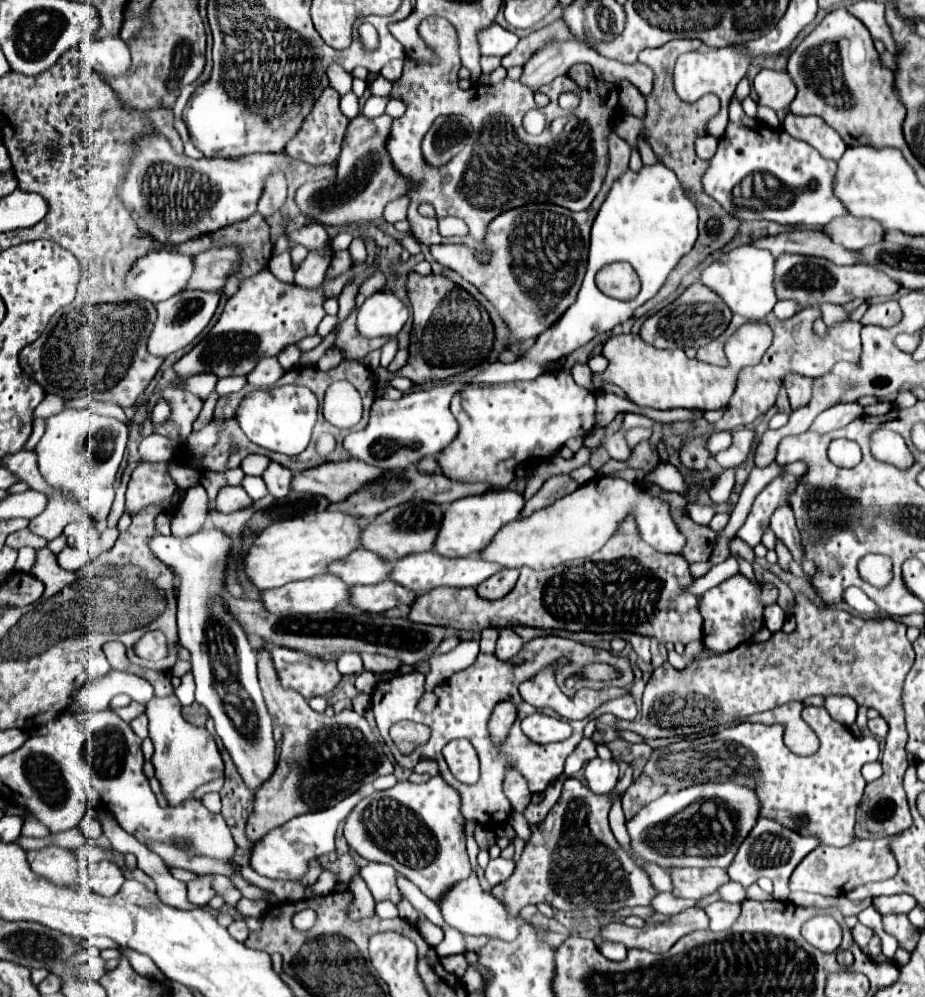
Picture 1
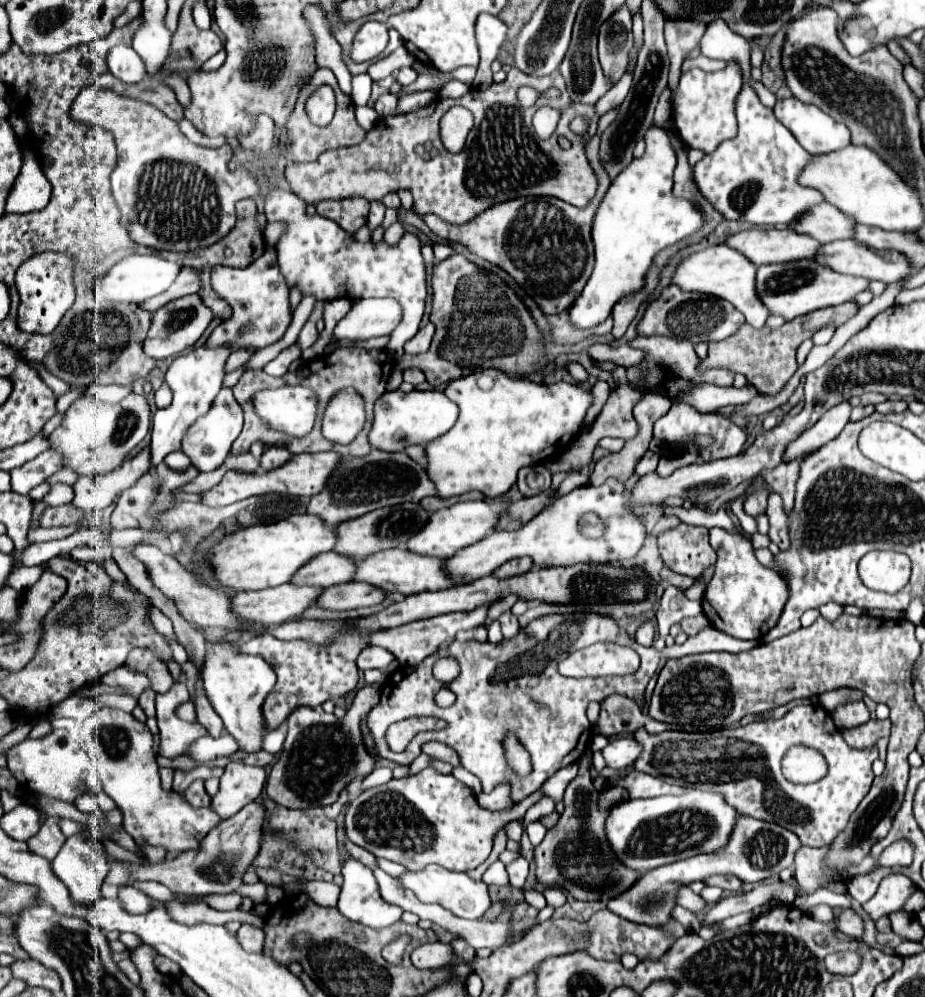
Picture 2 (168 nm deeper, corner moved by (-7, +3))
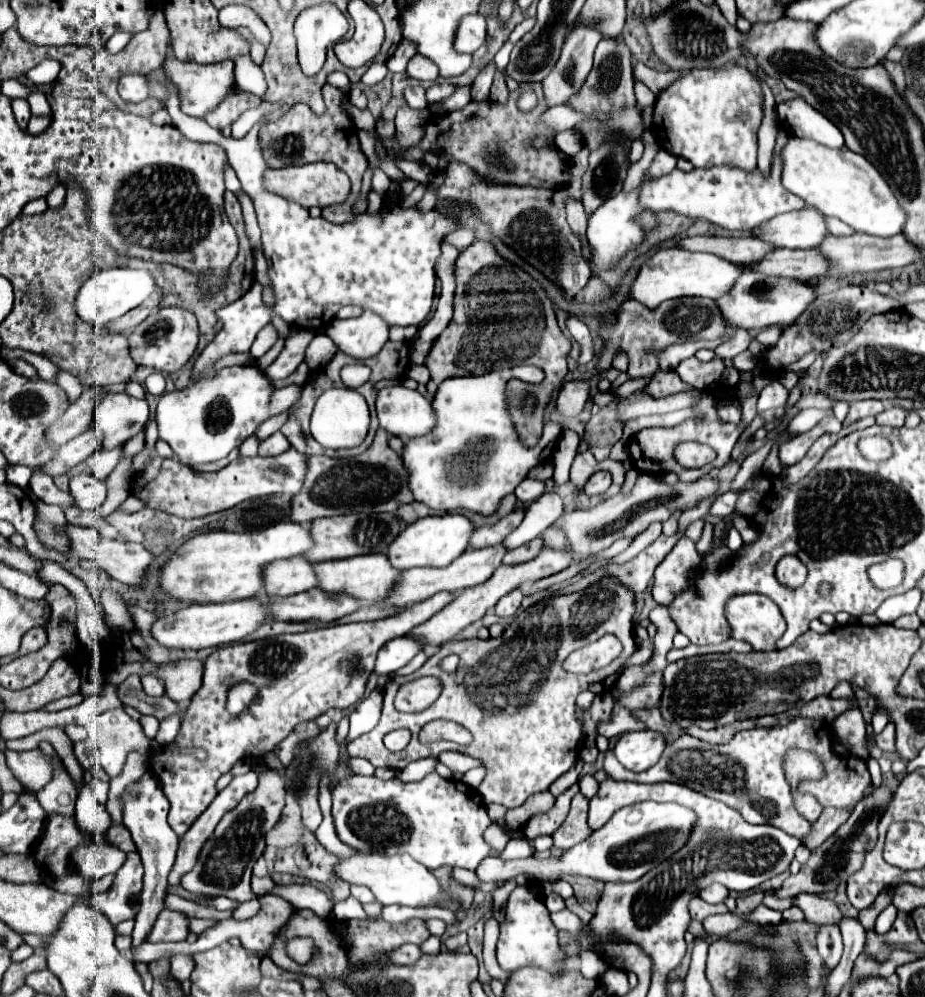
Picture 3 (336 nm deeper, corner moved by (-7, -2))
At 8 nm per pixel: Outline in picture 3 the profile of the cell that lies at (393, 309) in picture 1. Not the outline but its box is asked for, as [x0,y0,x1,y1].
[327,311,389,361]

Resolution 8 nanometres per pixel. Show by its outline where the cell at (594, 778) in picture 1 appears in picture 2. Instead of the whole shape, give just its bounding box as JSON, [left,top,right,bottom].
[603,738,641,770]

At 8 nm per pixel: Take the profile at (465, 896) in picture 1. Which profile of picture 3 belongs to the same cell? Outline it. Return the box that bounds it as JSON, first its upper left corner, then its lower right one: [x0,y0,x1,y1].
[333,851,459,909]

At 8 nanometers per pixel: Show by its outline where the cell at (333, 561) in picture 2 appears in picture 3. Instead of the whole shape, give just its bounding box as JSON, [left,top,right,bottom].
[263,557,317,597]

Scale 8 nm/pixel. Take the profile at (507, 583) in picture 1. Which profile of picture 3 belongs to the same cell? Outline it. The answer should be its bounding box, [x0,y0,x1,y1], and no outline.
[503,537,543,565]

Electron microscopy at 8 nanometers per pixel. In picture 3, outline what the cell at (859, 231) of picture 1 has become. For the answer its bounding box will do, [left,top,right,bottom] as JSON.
[751,207,827,249]

